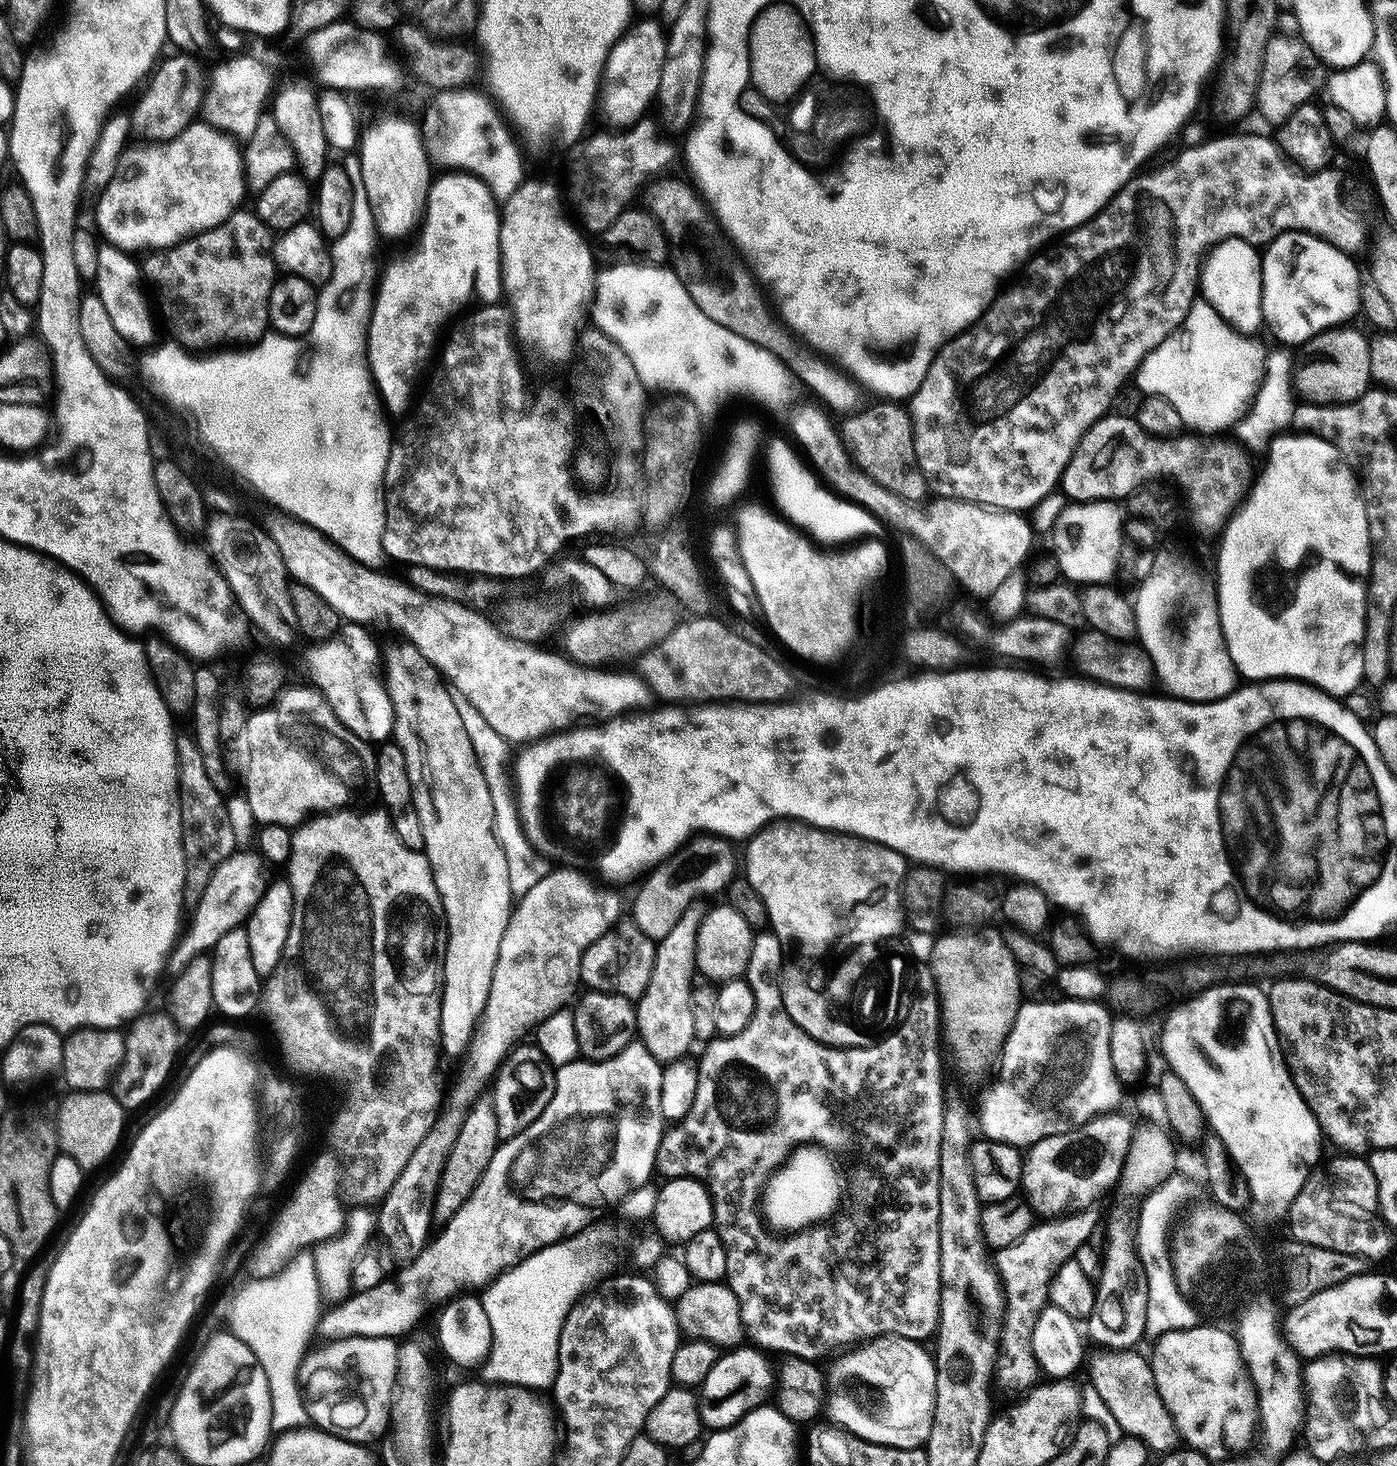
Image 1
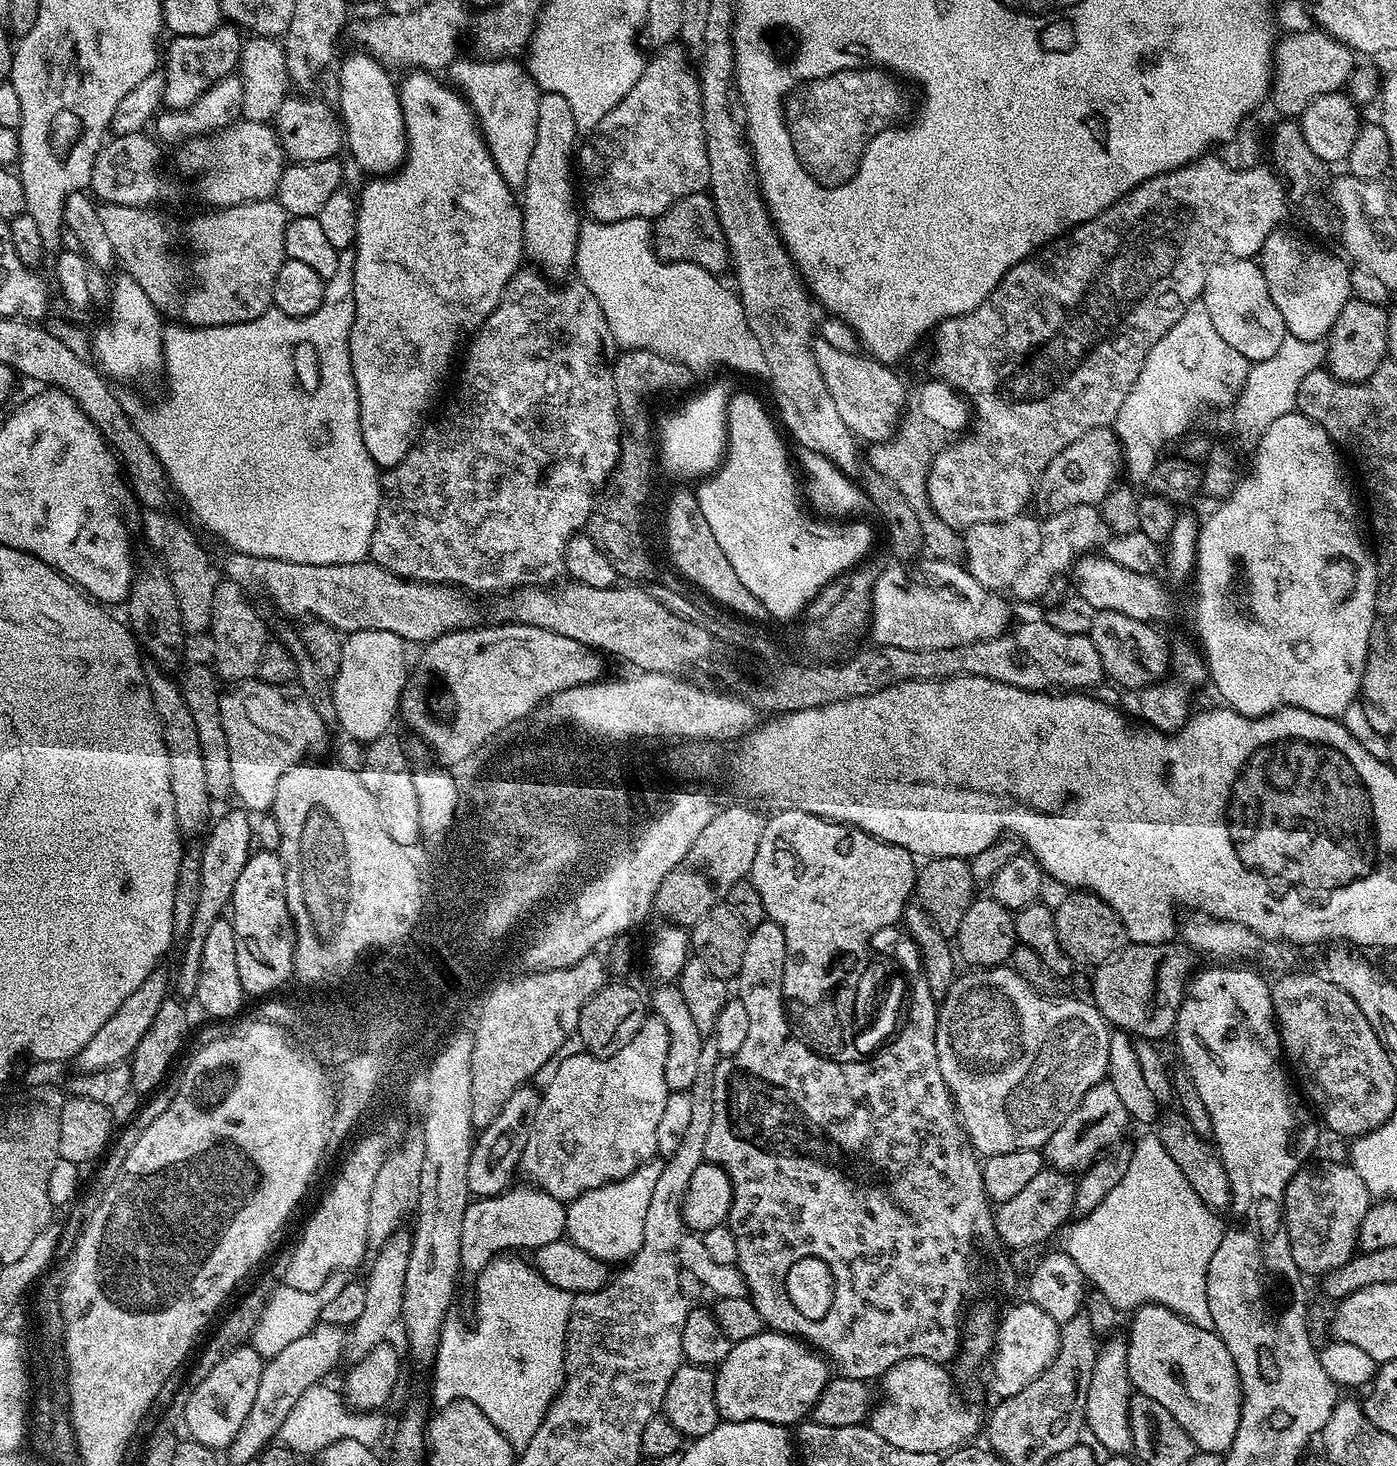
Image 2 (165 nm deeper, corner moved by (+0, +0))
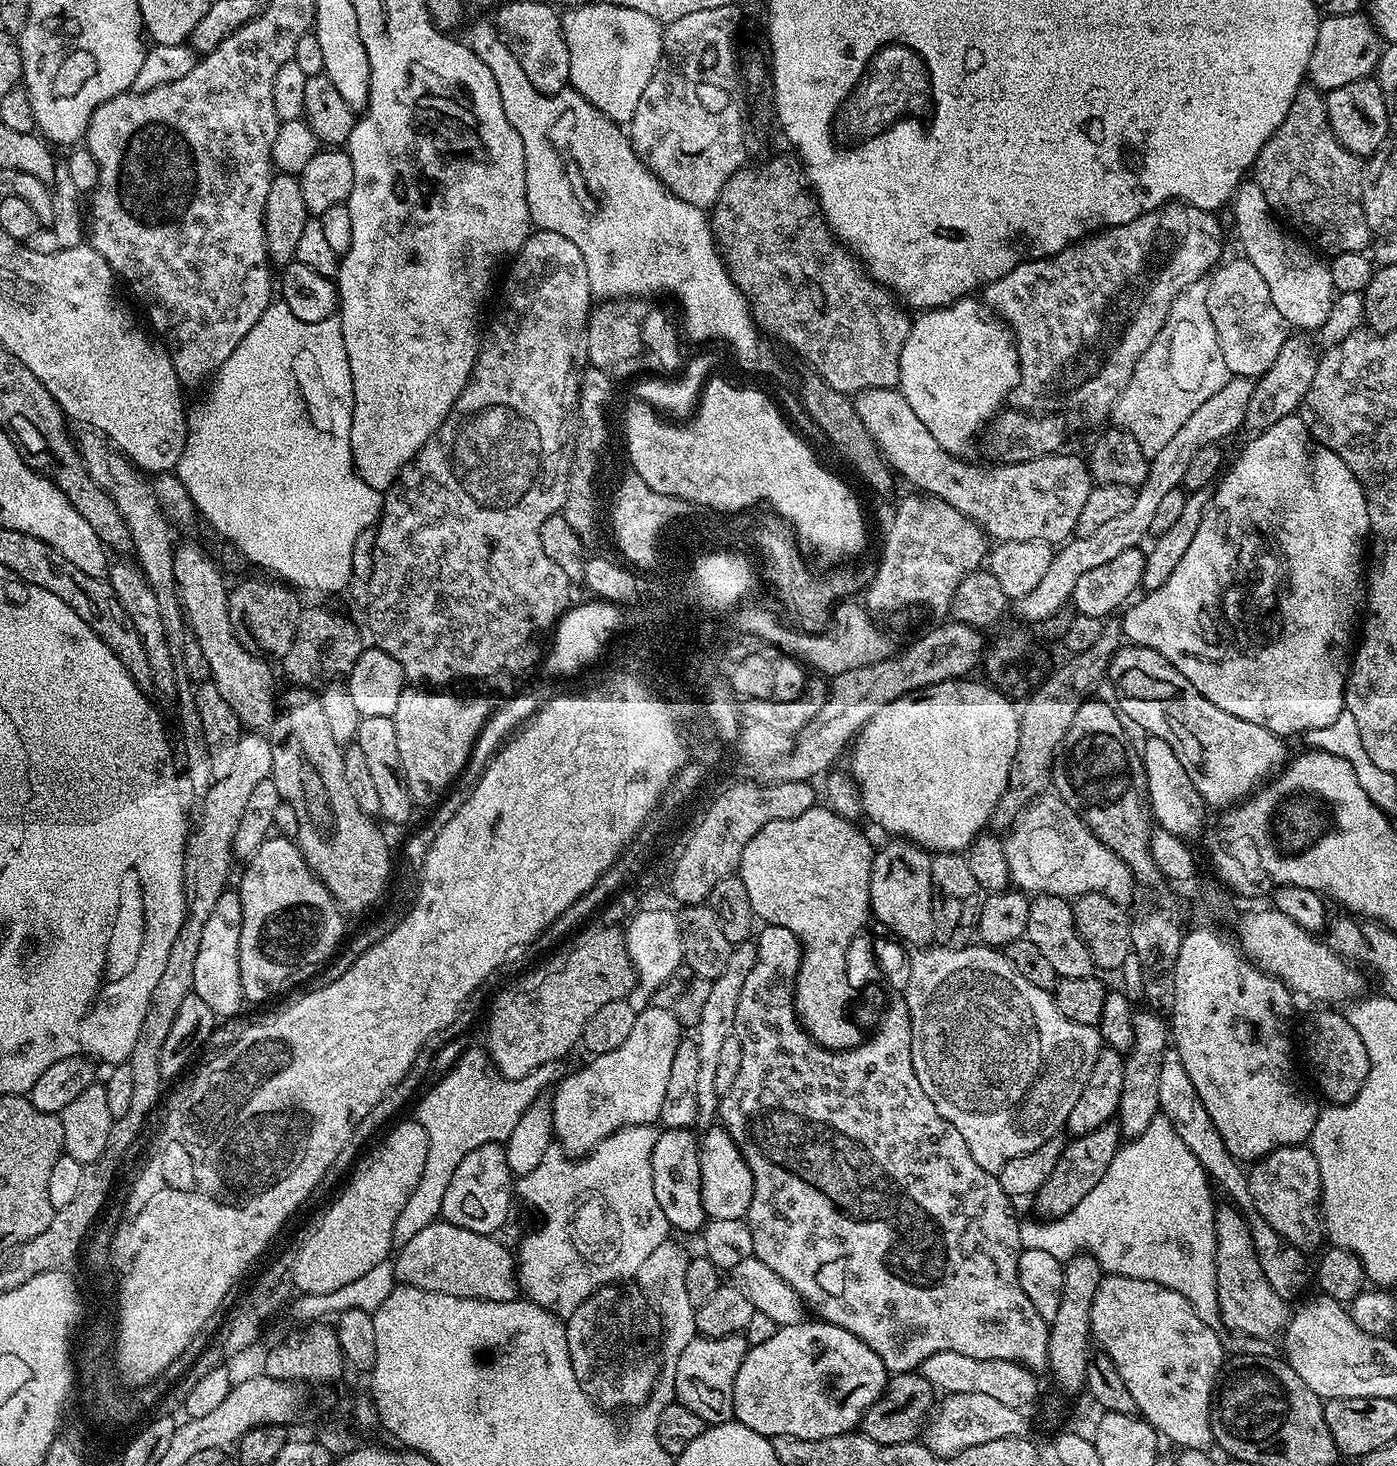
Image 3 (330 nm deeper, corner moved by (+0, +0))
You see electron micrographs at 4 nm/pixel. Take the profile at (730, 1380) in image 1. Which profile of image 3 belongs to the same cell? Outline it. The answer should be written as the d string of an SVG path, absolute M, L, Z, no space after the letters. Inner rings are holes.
M819 1318L807 1322L777 1327L774 1338L749 1347L738 1378L734 1378L734 1417L758 1434L769 1438L789 1436L803 1440L821 1440L831 1436L846 1436L861 1427L866 1410L883 1396L890 1379L888 1367L850 1330Z

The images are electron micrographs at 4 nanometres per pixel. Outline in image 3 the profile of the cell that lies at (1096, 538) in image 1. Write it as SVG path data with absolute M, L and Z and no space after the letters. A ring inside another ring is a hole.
M1299 415L1282 418L1282 422L1274 422L1274 426L1253 435L1249 440L1252 441L1241 450L1232 469L1230 464L1222 479L1215 485L1216 493L1211 493L1202 526L1198 526L1198 534L1194 534L1190 550L1182 554L1182 562L1178 562L1174 574L1170 574L1170 578L1166 578L1162 586L1145 591L1145 596L1137 604L1129 603L1123 609L1122 636L1133 645L1156 648L1158 654L1172 663L1193 684L1198 694L1210 698L1210 702L1214 702L1218 710L1226 710L1226 714L1234 714L1234 718L1242 718L1246 722L1254 722L1254 726L1262 726L1275 736L1289 738L1288 736L1296 736L1299 732L1307 734L1315 728L1330 726L1330 722L1334 722L1338 714L1345 712L1344 684L1348 681L1350 653L1354 648L1353 637L1351 640L1348 635L1356 620L1356 607L1359 604L1361 607L1366 596L1366 541L1370 536L1368 503L1350 466L1346 466L1346 462L1342 462L1342 458L1338 458L1334 450L1313 440Z

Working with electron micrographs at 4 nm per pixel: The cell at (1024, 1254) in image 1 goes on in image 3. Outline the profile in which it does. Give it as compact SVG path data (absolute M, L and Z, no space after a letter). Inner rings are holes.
M1151 1010L1137 1011L1133 1018L1134 1042L1131 1051L1124 1056L1124 1069L1122 1070L1122 1098L1118 1098L1118 1110L1115 1119L1120 1126L1120 1135L1131 1138L1142 1134L1146 1126L1156 1116L1161 1115L1158 1100L1158 1078L1161 1077L1163 1052L1170 1047L1170 1024L1165 1017Z

